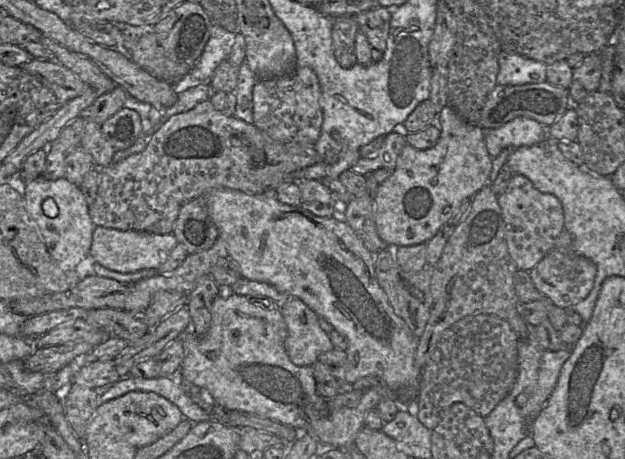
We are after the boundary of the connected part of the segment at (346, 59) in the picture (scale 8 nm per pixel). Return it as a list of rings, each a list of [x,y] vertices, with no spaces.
[[[354,16],[333,18],[332,48],[334,56],[342,68],[348,69],[357,63],[355,38],[359,30]]]

